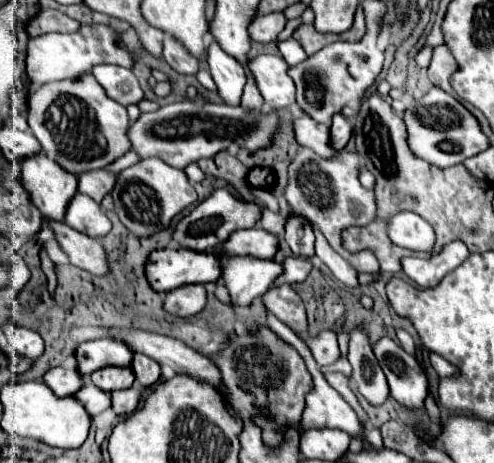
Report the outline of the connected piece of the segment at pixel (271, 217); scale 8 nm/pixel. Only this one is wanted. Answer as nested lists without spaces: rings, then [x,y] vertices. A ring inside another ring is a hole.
[[[290,207],[286,209],[278,209],[278,211],[270,211],[270,209],[264,209],[262,211],[262,219],[260,219],[260,227],[270,231],[270,233],[276,233],[276,235],[284,235],[284,225],[286,225],[286,219],[292,215],[294,211]]]

